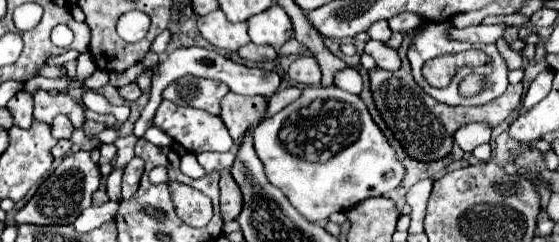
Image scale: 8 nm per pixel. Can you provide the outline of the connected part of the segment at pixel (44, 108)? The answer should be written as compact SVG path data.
M36 91L34 93L34 119L36 121L51 124L56 115L68 115L74 123L74 127L80 127L84 123L84 111L82 105L72 99L70 95L50 95L48 91Z

